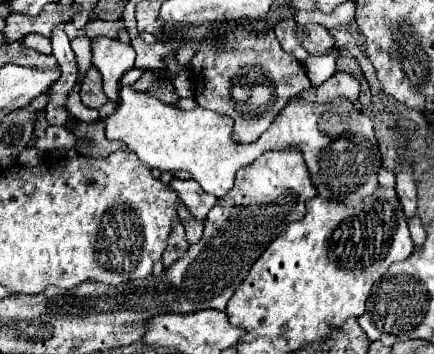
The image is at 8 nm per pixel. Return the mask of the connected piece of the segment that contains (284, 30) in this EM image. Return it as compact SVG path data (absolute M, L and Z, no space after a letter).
M283 19L275 25L275 35L277 35L281 47L285 47L285 51L293 51L293 55L297 55L299 61L305 61L307 51L297 43L295 29L297 29L297 25L293 19Z

